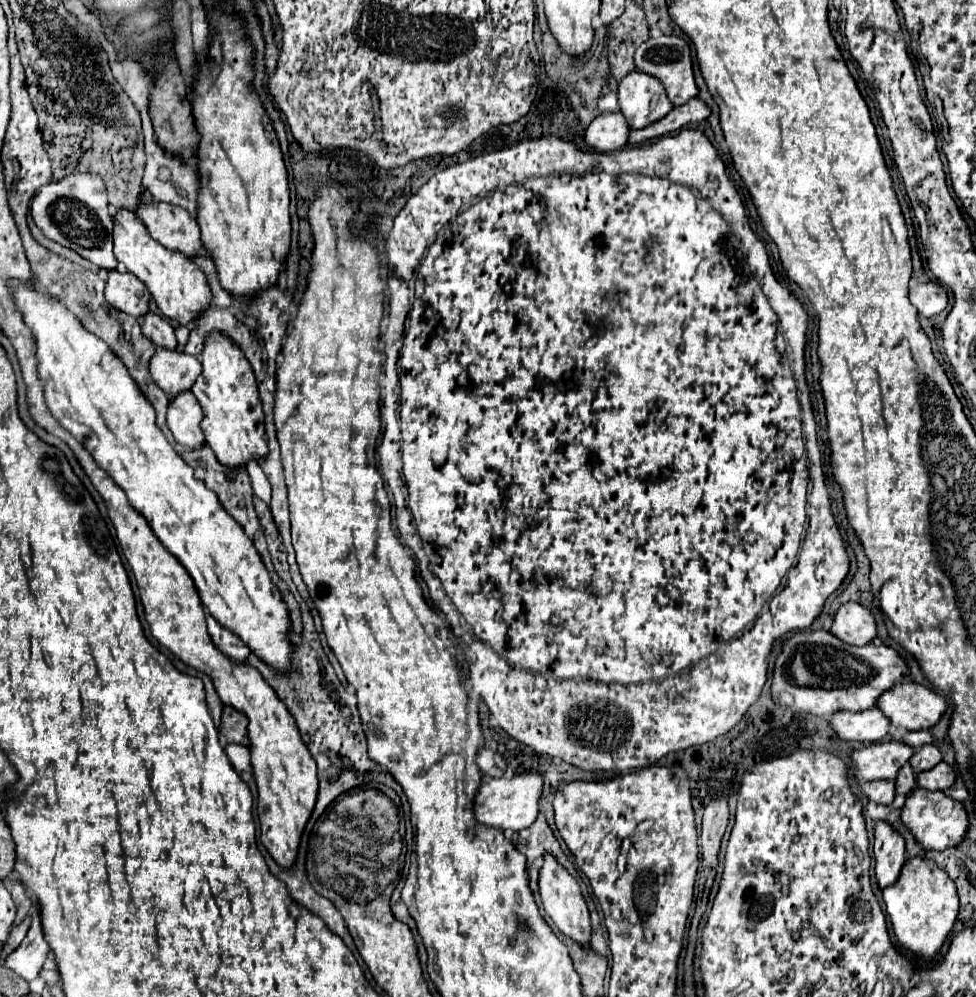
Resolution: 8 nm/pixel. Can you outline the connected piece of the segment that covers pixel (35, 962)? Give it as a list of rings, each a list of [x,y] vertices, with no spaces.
[[[36,905],[36,911],[32,913],[30,931],[28,931],[26,939],[22,941],[22,945],[6,959],[6,967],[16,971],[26,981],[32,981],[40,973],[48,953],[50,953],[50,945],[46,943],[44,933],[42,933],[40,905]]]

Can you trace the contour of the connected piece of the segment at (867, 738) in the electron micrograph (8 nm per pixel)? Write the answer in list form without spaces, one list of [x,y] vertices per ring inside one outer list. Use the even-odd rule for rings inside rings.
[[[878,707],[856,713],[838,711],[834,713],[830,725],[840,739],[860,741],[860,743],[882,741],[890,731],[890,719],[882,711],[878,711]]]

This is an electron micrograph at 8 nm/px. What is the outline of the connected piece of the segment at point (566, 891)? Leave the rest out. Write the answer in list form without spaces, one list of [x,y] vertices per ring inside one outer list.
[[[546,855],[544,865],[540,869],[540,897],[542,897],[542,905],[544,911],[550,915],[550,919],[554,921],[554,925],[558,927],[558,931],[566,937],[570,937],[572,941],[576,941],[580,947],[590,949],[590,935],[592,935],[592,927],[590,927],[590,915],[588,915],[588,907],[586,901],[582,897],[580,885],[576,883],[576,879],[556,863],[556,859],[552,855]]]

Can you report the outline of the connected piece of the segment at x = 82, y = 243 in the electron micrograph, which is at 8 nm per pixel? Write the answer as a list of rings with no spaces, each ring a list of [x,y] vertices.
[[[76,173],[38,189],[30,207],[36,227],[52,241],[76,251],[94,265],[112,271],[118,261],[112,253],[112,219],[108,215],[106,185],[96,173]]]

